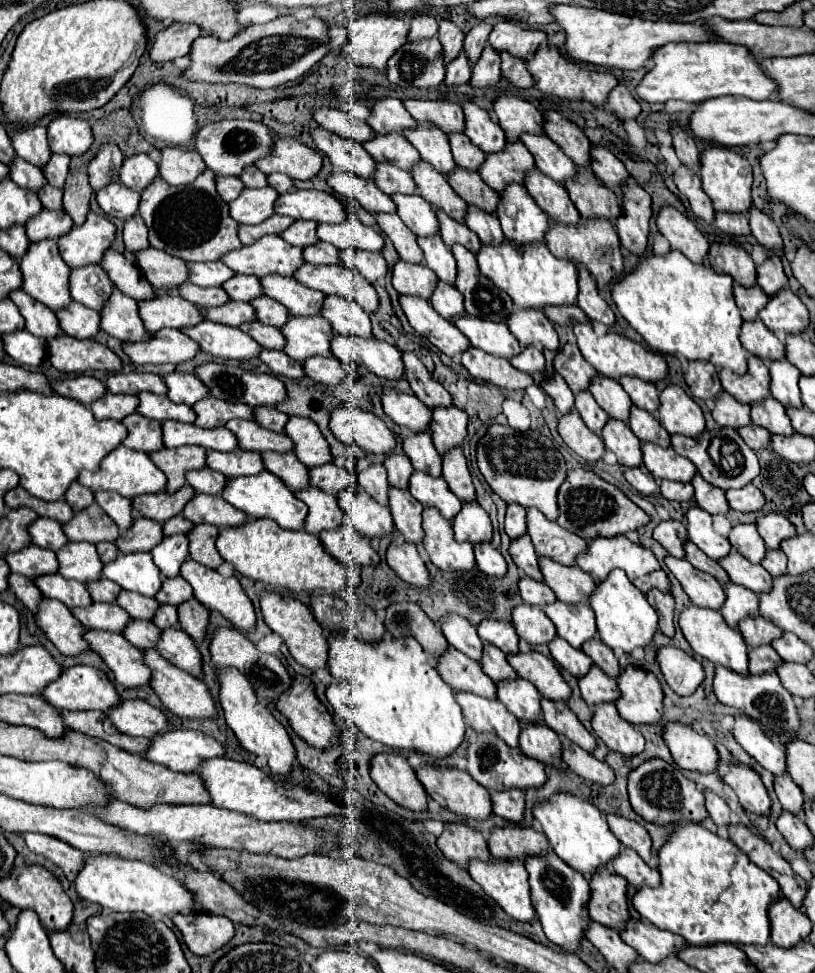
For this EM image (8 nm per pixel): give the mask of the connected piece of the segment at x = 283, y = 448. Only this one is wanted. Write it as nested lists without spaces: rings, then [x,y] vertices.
[[[230,420],[226,424],[228,430],[232,430],[238,438],[238,444],[242,450],[250,452],[292,452],[292,440],[286,434],[276,434],[270,430],[264,430],[256,422],[250,420]]]

